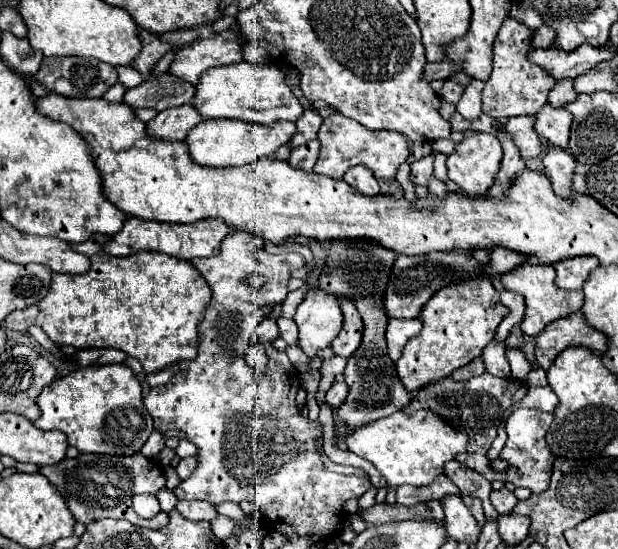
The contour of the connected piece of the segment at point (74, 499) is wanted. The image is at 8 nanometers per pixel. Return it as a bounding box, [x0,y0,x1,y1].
[41,452,169,530]

